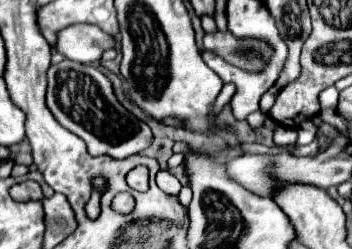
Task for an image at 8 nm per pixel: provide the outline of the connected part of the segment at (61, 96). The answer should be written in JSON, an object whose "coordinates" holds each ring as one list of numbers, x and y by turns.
{"coordinates":[[62,60,48,68,46,104,54,118,70,132,80,136,92,156,112,156,124,160,144,152,152,144,152,132,146,122,130,114,114,96,112,82,94,66]]}

